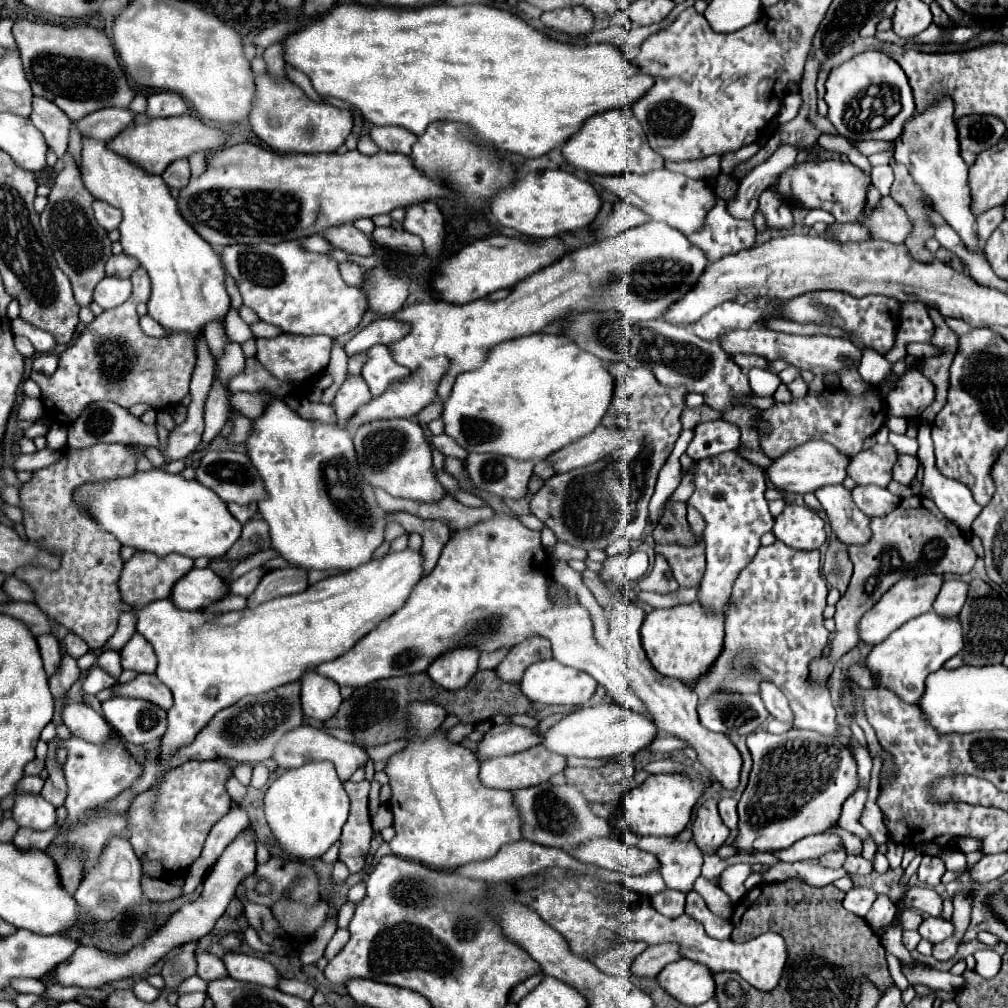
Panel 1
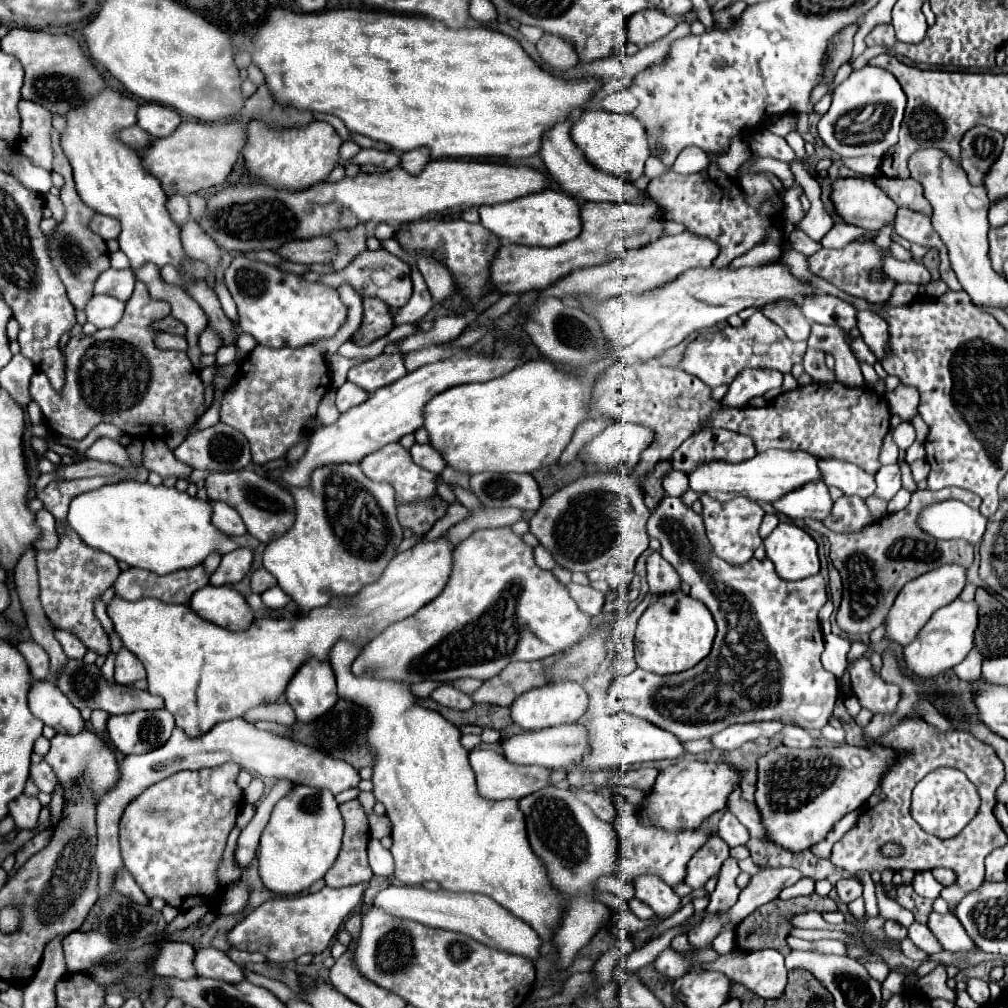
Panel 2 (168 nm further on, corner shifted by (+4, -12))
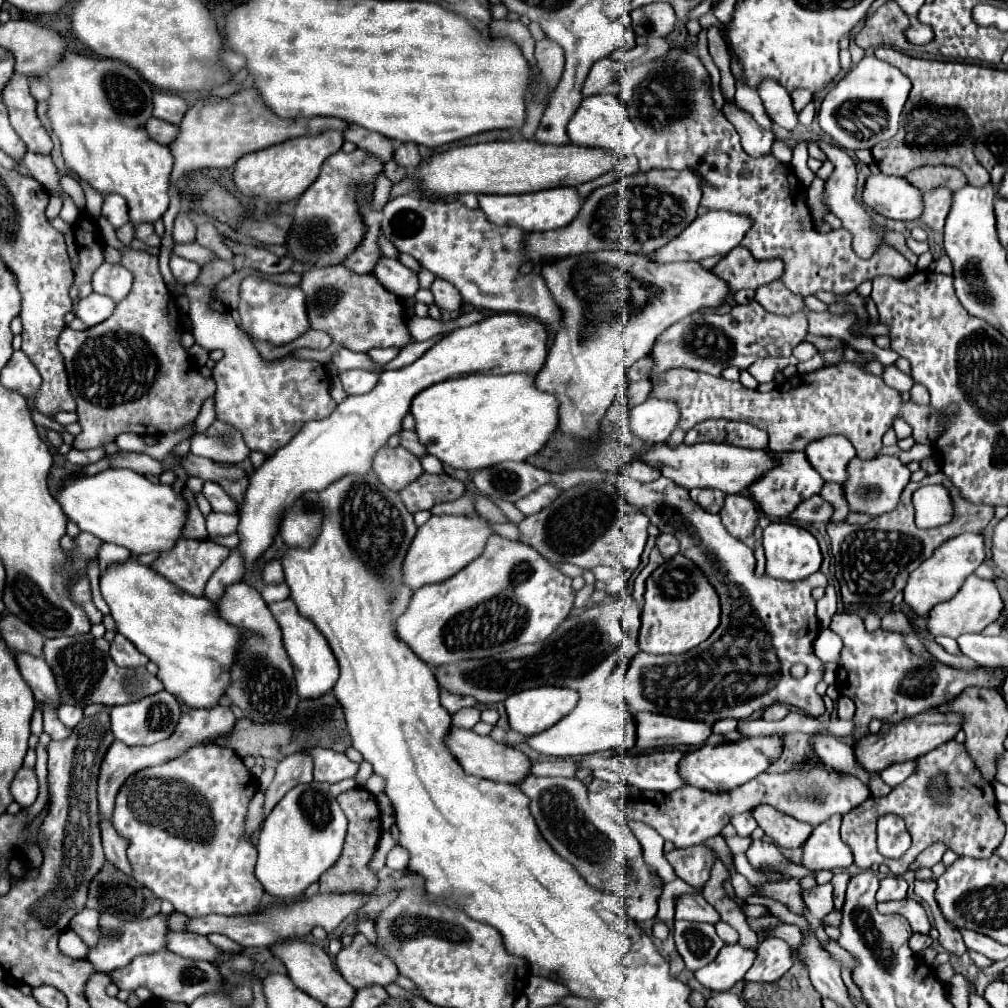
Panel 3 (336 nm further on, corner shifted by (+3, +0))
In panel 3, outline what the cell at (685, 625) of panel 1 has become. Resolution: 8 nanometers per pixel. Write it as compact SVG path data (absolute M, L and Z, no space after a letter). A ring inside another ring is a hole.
M683 553L673 555L667 559L663 565L659 565L645 581L645 605L641 613L641 631L639 631L639 645L647 653L687 653L689 649L697 647L703 643L719 625L719 615L721 615L721 605L719 605L719 595L715 587L709 583L705 573Z

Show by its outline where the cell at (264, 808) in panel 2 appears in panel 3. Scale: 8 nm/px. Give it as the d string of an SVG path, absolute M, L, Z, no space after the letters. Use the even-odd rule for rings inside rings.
M309 749L297 751L289 757L285 757L285 761L281 761L277 765L277 773L275 779L271 781L267 793L265 793L265 815L277 805L277 801L283 799L283 795L293 789L299 783L311 783L311 765L313 765L313 757Z

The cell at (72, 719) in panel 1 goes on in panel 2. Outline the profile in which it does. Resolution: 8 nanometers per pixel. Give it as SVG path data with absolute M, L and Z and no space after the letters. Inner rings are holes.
M50 681L32 683L28 705L32 715L44 721L48 727L52 727L56 733L78 735L86 731L86 723L80 717L80 711Z

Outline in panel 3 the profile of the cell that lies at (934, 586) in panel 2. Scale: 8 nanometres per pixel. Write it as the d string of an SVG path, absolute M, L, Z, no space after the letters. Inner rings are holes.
M961 533L961 537L953 537L945 541L941 547L935 549L935 553L921 563L911 575L903 589L905 603L917 613L925 615L937 601L945 601L961 589L965 579L985 561L985 537L981 533Z

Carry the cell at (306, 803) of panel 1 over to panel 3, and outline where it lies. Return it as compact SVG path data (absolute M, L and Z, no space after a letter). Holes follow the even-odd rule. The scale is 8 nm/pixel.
M305 783L293 787L267 815L257 851L259 859L255 865L255 877L263 889L281 899L299 899L305 889L315 883L333 863L337 863L347 833L347 817L341 811L337 799L329 791L329 783Z

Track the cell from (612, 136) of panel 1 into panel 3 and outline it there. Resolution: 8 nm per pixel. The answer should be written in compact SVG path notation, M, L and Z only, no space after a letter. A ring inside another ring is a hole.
M591 95L583 97L581 105L577 107L575 115L571 117L567 125L567 135L571 143L587 145L587 147L599 147L605 151L611 151L615 155L623 155L627 159L633 157L633 147L639 141L639 135L635 131L635 125L623 107L623 103L615 95Z

